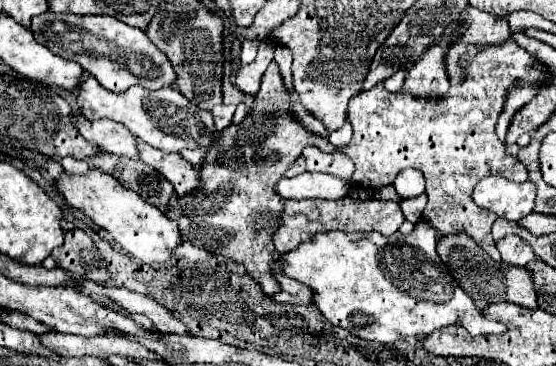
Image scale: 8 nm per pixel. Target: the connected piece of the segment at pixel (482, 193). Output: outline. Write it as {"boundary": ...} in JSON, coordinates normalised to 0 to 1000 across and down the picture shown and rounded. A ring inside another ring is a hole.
{"boundary":[[[869,484],[851,522],[851,549],[897,593],[933,604],[959,577],[962,505],[955,495],[926,500],[908,484]]]}

